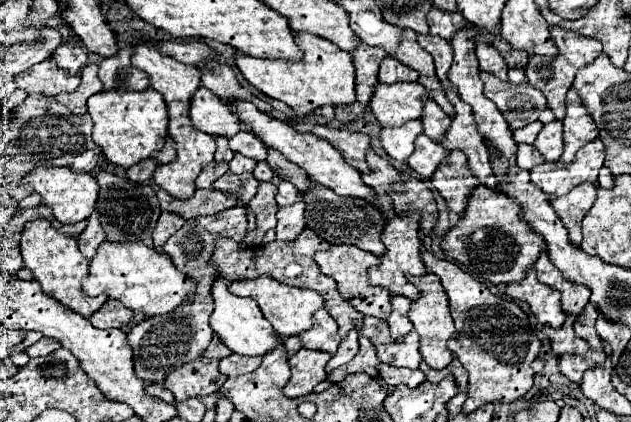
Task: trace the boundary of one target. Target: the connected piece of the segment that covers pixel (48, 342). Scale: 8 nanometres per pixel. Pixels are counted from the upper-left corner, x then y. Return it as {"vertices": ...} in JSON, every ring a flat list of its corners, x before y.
{"vertices":[[42,337,38,343,34,343,34,345,28,349,28,355,30,355,30,357,50,355,50,353,54,353,58,347,60,347,60,343,58,343,54,337]]}

